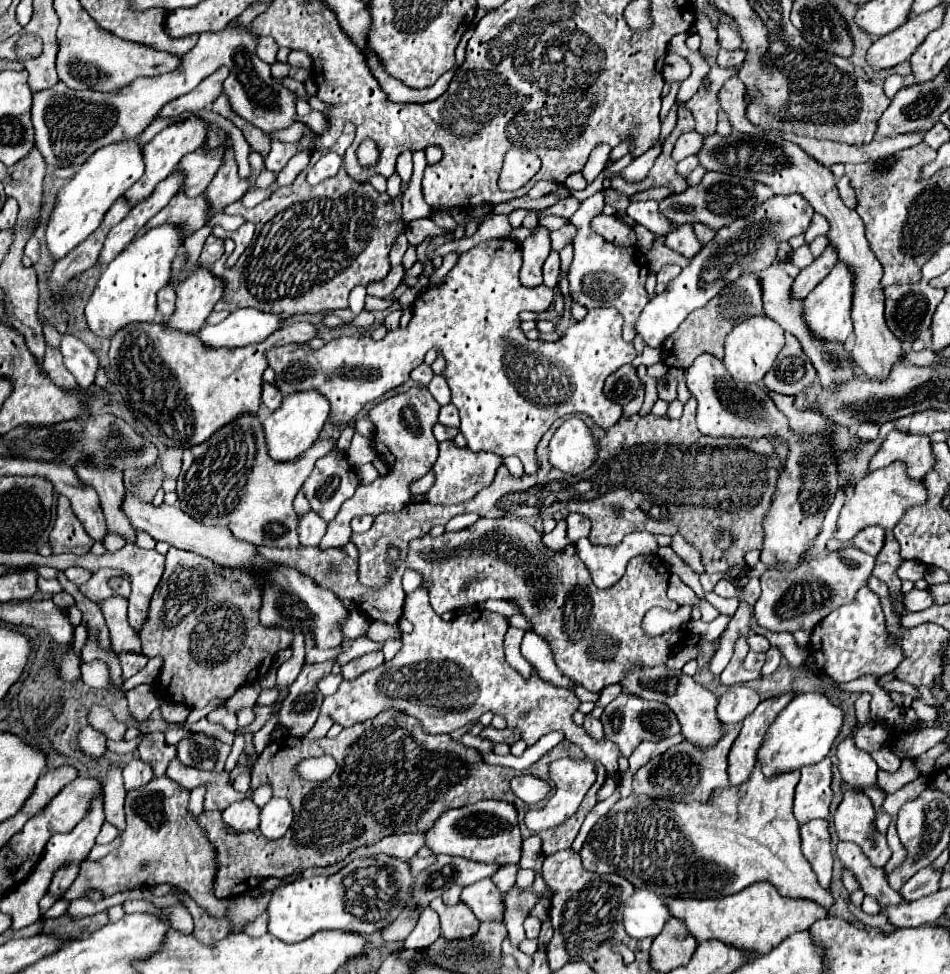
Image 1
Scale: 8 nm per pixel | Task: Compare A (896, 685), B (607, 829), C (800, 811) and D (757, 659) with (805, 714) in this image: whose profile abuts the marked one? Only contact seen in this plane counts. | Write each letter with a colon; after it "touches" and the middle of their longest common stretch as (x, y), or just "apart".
A: apart
B: touches (777, 773)
C: touches (813, 763)
D: apart

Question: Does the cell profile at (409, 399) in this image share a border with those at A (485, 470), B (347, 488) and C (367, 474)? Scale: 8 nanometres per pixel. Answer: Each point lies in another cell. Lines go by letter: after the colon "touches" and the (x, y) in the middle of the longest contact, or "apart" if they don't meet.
A: touches (437, 455)
B: touches (343, 502)
C: touches (370, 482)

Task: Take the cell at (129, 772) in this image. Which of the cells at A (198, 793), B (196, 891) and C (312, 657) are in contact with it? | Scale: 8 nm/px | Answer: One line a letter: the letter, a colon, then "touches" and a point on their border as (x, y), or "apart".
A: apart
B: touches (141, 787)
C: apart

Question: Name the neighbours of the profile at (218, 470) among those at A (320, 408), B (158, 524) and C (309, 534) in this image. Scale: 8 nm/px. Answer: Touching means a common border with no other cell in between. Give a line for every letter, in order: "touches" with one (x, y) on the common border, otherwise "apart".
A: touches (274, 458)
B: touches (214, 525)
C: touches (298, 532)

